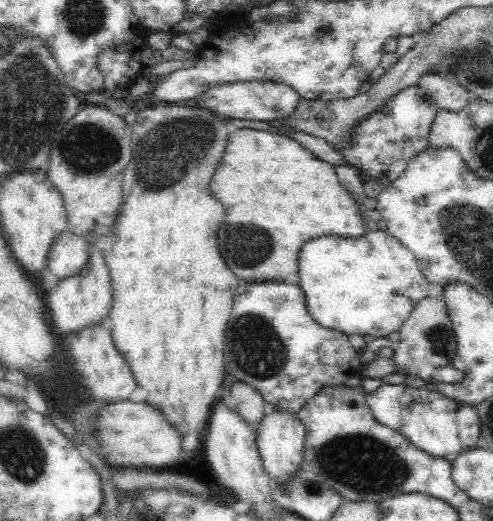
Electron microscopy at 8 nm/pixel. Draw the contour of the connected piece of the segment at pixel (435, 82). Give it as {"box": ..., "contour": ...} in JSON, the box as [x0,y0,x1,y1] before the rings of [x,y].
{"box":[416,74,472,113],"contour":[[[423,74],[416,84],[432,96],[439,111],[455,113],[468,106],[472,100],[468,95],[469,90],[460,86],[452,78]]]}

